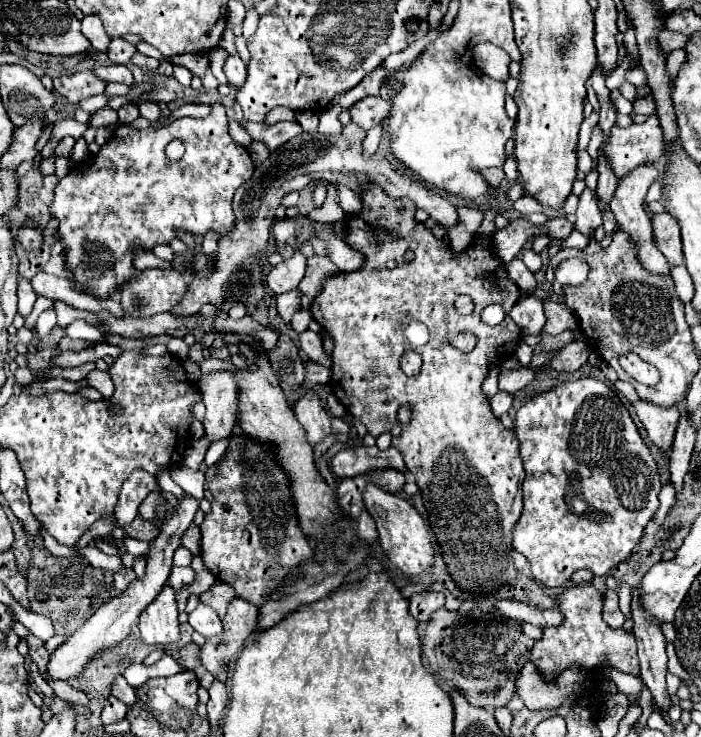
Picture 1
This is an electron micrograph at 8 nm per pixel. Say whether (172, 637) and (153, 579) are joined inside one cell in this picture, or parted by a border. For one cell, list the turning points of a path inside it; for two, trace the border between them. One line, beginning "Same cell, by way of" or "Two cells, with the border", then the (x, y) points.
Two cells, with the border (136, 629), (139, 615), (141, 615), (149, 603), (155, 600), (155, 597), (159, 595), (167, 584)

